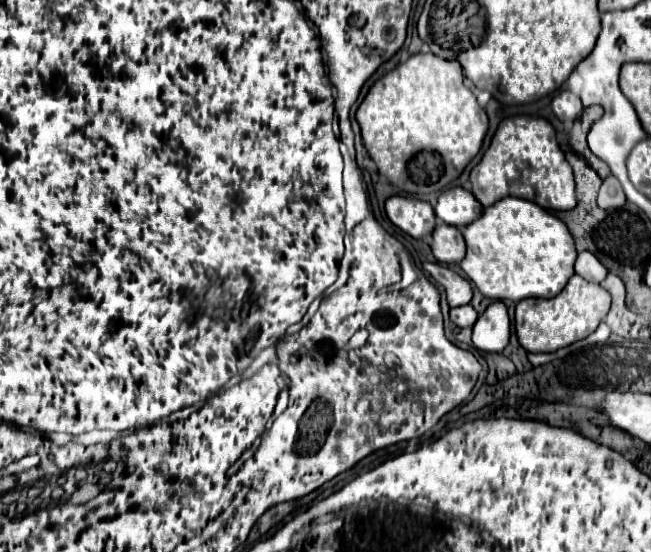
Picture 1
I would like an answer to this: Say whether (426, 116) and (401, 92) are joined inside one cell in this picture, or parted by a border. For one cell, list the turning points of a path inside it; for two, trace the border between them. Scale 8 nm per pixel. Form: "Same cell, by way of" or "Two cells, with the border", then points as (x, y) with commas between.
Same cell, by way of (410, 108)

